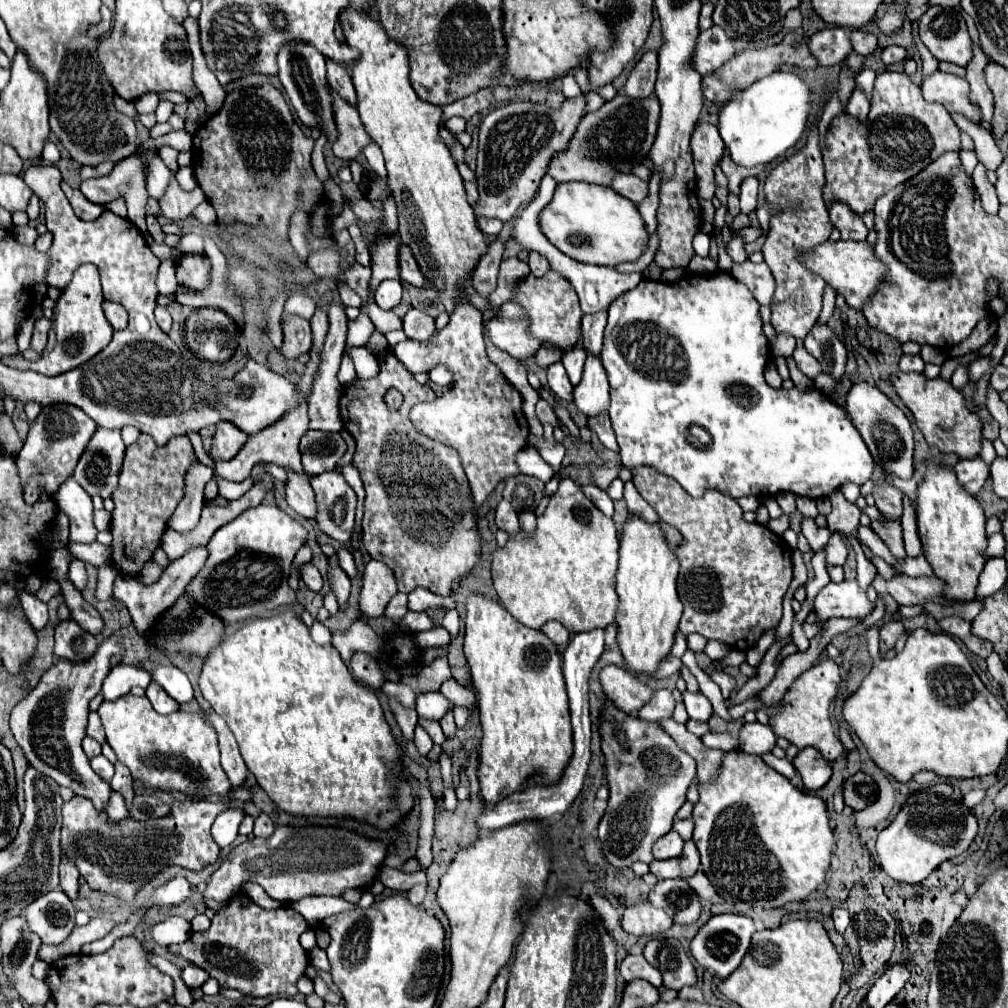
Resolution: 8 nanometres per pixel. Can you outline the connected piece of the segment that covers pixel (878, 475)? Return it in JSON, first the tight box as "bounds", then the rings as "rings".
{"bounds":[871,467,903,519],"rings":[[[875,467],[873,469],[873,481],[875,481],[875,487],[871,491],[871,495],[875,497],[875,505],[877,509],[887,515],[889,519],[901,519],[901,513],[903,513],[903,493],[889,485],[887,483],[887,473],[883,473],[883,469]]]}

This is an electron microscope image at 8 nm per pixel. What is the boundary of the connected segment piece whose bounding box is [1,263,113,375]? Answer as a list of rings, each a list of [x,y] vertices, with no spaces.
[[[91,263],[81,265],[75,271],[71,283],[63,289],[59,301],[55,303],[53,317],[51,317],[51,329],[49,329],[49,343],[43,349],[41,359],[35,363],[29,363],[23,355],[13,355],[1,361],[15,369],[31,369],[43,375],[61,375],[65,371],[71,371],[83,365],[93,355],[97,355],[111,341],[111,335],[113,335],[113,327],[105,321],[101,303],[103,303],[103,291],[99,283],[99,271]]]

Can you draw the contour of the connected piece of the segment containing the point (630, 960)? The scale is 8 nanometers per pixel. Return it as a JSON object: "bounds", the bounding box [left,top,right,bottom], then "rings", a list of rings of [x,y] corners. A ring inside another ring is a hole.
{"bounds":[619,955,661,987],"rings":[[[627,955],[621,965],[619,965],[619,973],[625,981],[633,981],[633,979],[645,979],[649,981],[653,987],[661,987],[661,973],[651,967],[643,955]]]}

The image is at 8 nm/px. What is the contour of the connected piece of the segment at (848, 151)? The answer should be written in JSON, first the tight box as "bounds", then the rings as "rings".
{"bounds":[823,71,961,215],"rings":[[[885,71],[877,75],[871,93],[871,111],[865,121],[855,121],[847,113],[837,115],[825,135],[823,163],[827,205],[843,201],[853,213],[865,215],[883,193],[923,171],[931,161],[947,151],[961,151],[959,127],[943,105],[923,99],[919,85],[905,73]]]}

